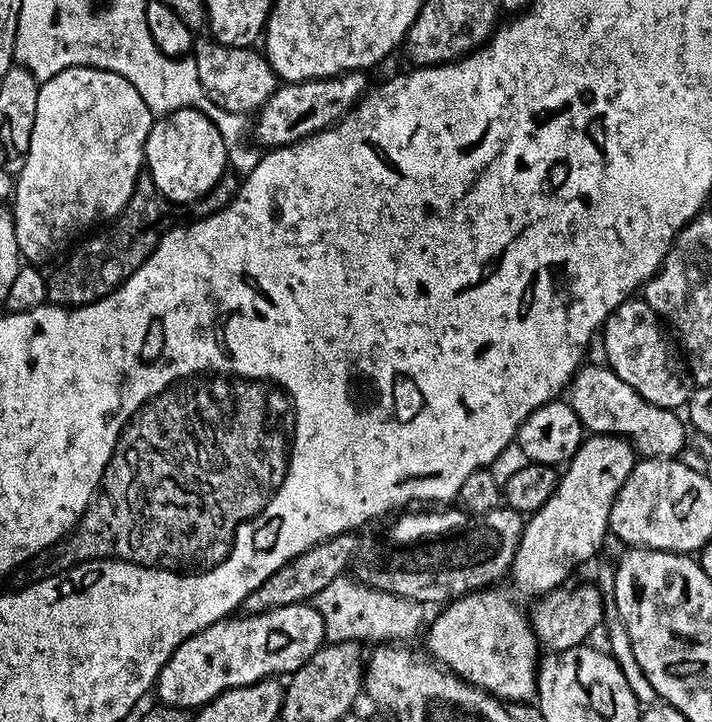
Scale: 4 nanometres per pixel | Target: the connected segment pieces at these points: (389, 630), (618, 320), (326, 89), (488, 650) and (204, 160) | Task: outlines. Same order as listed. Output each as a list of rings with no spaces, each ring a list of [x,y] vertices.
[[[348,576],[330,582],[310,603],[322,616],[324,637],[329,643],[372,639],[376,640],[374,642],[408,642],[417,632],[425,608],[421,601],[378,591]]]
[[[629,298],[621,302],[604,321],[602,336],[603,332],[607,367],[616,372],[622,382],[634,386],[634,390],[638,390],[646,402],[659,408],[680,410],[687,405],[694,384],[685,357],[678,351],[673,337],[662,327],[656,311],[643,298]]]
[[[363,71],[359,72],[345,72],[343,76],[327,76],[326,78],[322,78],[321,80],[303,80],[302,82],[298,82],[297,84],[290,84],[287,82],[281,83],[279,88],[277,88],[276,92],[273,93],[270,99],[268,99],[264,105],[259,108],[258,117],[260,117],[260,121],[257,124],[254,124],[254,130],[256,126],[256,136],[261,140],[265,145],[263,146],[265,149],[271,150],[273,148],[284,148],[287,144],[297,144],[300,140],[305,140],[307,136],[312,136],[316,132],[321,132],[324,128],[331,128],[332,125],[337,124],[337,122],[342,119],[342,117],[347,116],[349,112],[355,108],[356,103],[360,101],[360,97],[364,95],[365,92],[368,91],[370,87],[370,81],[367,80],[365,73]]]
[[[592,434],[581,443],[580,449],[572,455],[557,479],[554,494],[545,504],[527,517],[524,532],[518,542],[518,550],[510,561],[510,581],[512,592],[501,586],[489,586],[478,592],[466,592],[451,602],[445,603],[428,628],[428,648],[431,659],[443,666],[453,676],[472,684],[475,688],[488,692],[501,702],[531,701],[537,695],[538,641],[533,621],[515,604],[516,596],[539,598],[565,583],[572,568],[584,564],[604,544],[604,536],[609,535],[608,519],[612,503],[616,501],[618,490],[632,473],[638,453],[621,436]]]
[[[180,108],[153,119],[144,147],[144,162],[160,195],[176,204],[188,204],[206,195],[223,178],[224,168],[229,167],[222,134],[196,108]]]

